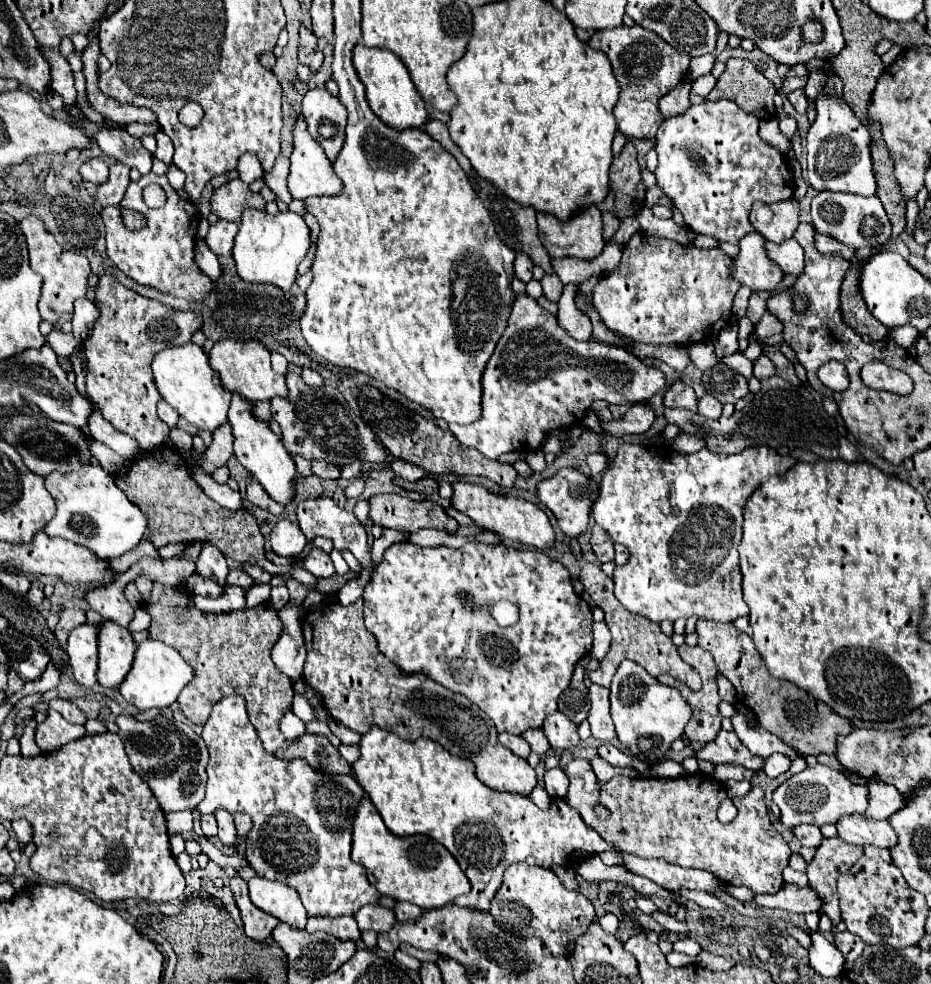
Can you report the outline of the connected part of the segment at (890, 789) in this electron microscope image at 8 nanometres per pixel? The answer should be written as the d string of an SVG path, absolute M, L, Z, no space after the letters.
M869 781L869 791L873 793L873 803L865 811L867 819L888 819L899 807L905 805L903 795L893 785L881 781Z

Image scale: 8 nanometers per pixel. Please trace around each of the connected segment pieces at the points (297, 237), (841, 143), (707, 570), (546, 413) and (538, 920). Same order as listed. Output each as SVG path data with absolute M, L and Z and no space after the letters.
M245 209L239 233L233 245L233 259L241 279L249 283L273 283L289 289L297 279L297 267L311 249L311 229L297 213L277 213L271 217L265 211Z
M829 77L823 93L817 97L817 121L807 133L807 163L809 185L819 191L841 191L871 197L877 191L877 179L873 173L871 147L873 139L869 129L855 117L843 99L843 85L839 77Z
M621 443L613 465L607 469L601 481L599 499L593 505L591 517L603 527L615 543L629 549L627 565L617 567L613 573L615 597L631 613L643 615L653 623L665 619L689 619L705 617L713 621L735 621L749 613L741 593L739 553L743 505L747 497L769 475L781 475L795 465L793 457L783 457L769 447L747 447L737 455L715 455L701 449L691 455L681 455L673 449L641 447L633 443Z
M527 293L517 295L509 325L487 363L483 373L483 417L469 427L449 425L451 433L467 447L477 449L489 459L497 459L503 453L529 453L537 451L547 435L555 429L577 427L585 417L593 401L605 399L609 403L639 403L651 399L655 393L665 389L665 375L657 367L651 367L635 355L603 345L597 341L577 341L557 323L557 317L547 313L537 299Z
M515 863L507 869L489 913L495 923L511 935L541 939L555 957L569 955L569 947L575 945L575 939L587 931L595 917L593 903L583 893L565 889L551 869L531 867L527 863Z

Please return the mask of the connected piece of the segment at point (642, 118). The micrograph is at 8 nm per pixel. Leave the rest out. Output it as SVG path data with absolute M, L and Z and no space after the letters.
M621 25L615 29L603 29L589 39L589 45L593 45L593 41L597 41L595 49L601 49L609 57L615 79L621 89L619 101L613 109L617 119L617 129L627 137L637 137L637 139L655 137L663 121L657 107L657 99L665 95L669 89L673 89L687 75L691 57L675 51L657 33L647 31L641 25L633 25L633 27Z

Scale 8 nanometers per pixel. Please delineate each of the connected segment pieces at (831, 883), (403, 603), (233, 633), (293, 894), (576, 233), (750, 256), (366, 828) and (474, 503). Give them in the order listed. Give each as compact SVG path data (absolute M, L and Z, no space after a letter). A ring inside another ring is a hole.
M839 837L823 839L813 861L807 865L809 885L817 889L817 893L825 899L823 911L831 917L833 925L841 921L839 901L837 901L837 879L847 873L857 859L863 855L863 849L857 845L849 845Z
M411 541L397 543L385 551L381 565L373 573L373 581L365 587L363 603L365 603L365 625L367 625L367 629L371 629L371 633L375 633L377 643L379 643L379 651L383 655L387 655L391 661L395 661L395 665L403 673L417 673L417 671L427 673L439 685L443 685L455 693L465 695L469 701L473 701L477 707L481 707L493 719L499 733L505 731L505 733L513 733L513 735L523 735L527 729L541 729L543 719L557 711L557 699L567 689L567 685L571 683L575 663L581 657L585 657L593 645L591 607L585 603L585 599L581 599L573 591L567 567L563 563L551 559L549 555L539 553L539 551L517 551L517 549L509 549L505 545L487 547L487 545L477 545L477 543L469 543L461 549L451 549L445 545L425 549L425 547L419 547ZM497 601L511 601L519 607L519 621L515 625L511 625L511 627L499 627L497 625L497 621L491 617L491 607Z
M155 583L145 609L153 619L149 627L151 637L175 647L193 667L193 681L181 691L177 699L181 713L191 723L205 725L213 705L219 699L239 693L245 697L251 723L255 725L265 751L275 753L285 741L279 723L291 709L291 705L287 705L287 693L293 693L291 681L287 681L287 677L283 677L283 673L279 673L271 661L271 649L279 639L281 629L275 609L271 605L257 605L253 609L207 615L195 609L187 591L159 583Z
M261 877L249 879L249 897L255 907L271 913L279 921L291 925L293 929L305 929L307 913L299 899L299 893L279 881L267 881Z
M595 205L577 211L567 221L559 221L557 217L553 217L549 213L537 213L537 225L539 225L539 239L541 239L543 247L547 249L549 257L593 259L605 247L605 241L601 237L601 211Z
M749 233L739 243L739 255L733 257L733 263L729 267L729 273L735 281L755 291L775 291L783 273L767 261L765 249L763 249L763 235L761 233Z
M365 797L359 803L355 823L353 823L353 849L351 859L367 869L369 881L377 887L381 895L395 897L399 901L415 903L423 909L439 909L449 905L455 897L467 895L471 885L453 859L453 855L437 841L427 835L393 835L379 817L379 811Z
M455 481L451 485L453 485L451 505L457 511L469 515L475 521L475 525L479 525L481 529L495 531L501 537L521 541L521 543L537 547L537 549L547 549L549 545L553 545L553 539L555 539L553 527L551 527L547 515L537 505L533 505L525 499L519 499L519 497L505 497L505 495L491 493L487 487L469 483L469 481Z

